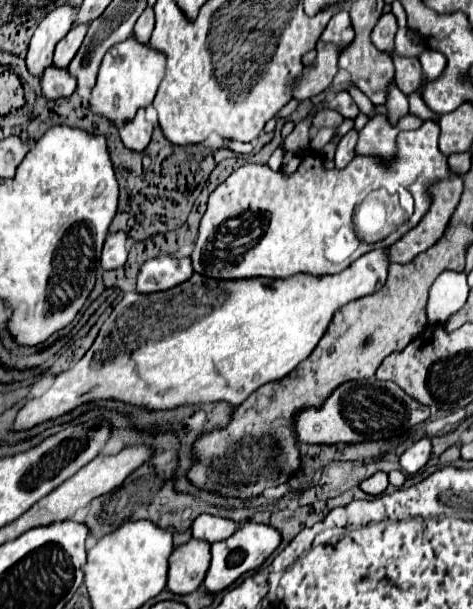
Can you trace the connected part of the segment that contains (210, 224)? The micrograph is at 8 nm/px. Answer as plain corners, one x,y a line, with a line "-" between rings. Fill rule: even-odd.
425,122
419,130
399,132
397,156
391,164
379,164
375,158
355,156
345,170
325,170
323,156
309,152
293,176
273,172
269,166
245,164
235,170
209,198
207,212
199,224
195,248
191,252
193,272
213,280
249,280
269,278
285,280
295,274
327,276
345,270
359,256
381,248
383,244
365,244
341,264
325,260
323,242
339,226
351,224
355,206
377,188
405,188
415,200
407,230
419,224
429,210
429,186
451,174
447,158
439,152
439,124

